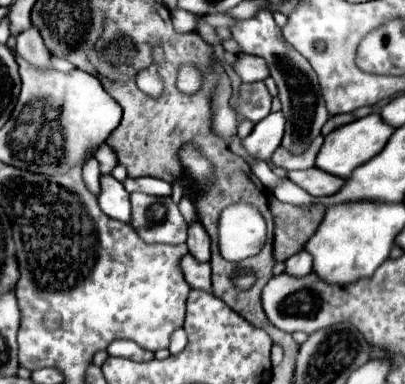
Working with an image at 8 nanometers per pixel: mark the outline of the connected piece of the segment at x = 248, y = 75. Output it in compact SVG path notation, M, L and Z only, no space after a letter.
M236 54L236 62L234 64L228 64L228 66L234 70L234 74L242 82L258 82L258 80L264 80L268 76L266 64L258 56Z

